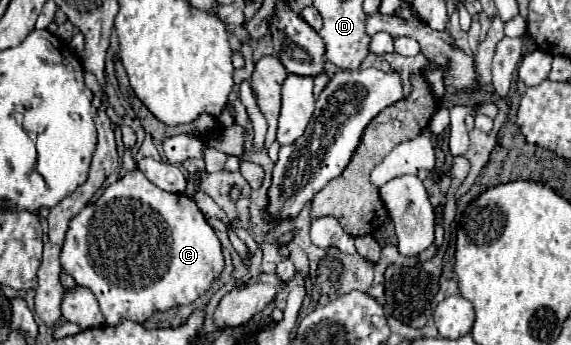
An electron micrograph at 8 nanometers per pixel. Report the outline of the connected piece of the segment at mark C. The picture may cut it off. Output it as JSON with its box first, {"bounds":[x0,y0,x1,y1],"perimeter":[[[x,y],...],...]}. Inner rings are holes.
{"bounds":[60,168,224,324],"perimeter":[[[138,168],[128,172],[124,178],[120,178],[118,182],[114,182],[112,186],[108,186],[104,190],[104,194],[94,202],[94,204],[88,204],[86,208],[82,208],[72,220],[70,220],[70,226],[68,226],[68,232],[66,232],[66,240],[64,240],[64,246],[62,246],[62,252],[60,252],[60,264],[62,268],[76,280],[76,284],[88,288],[94,292],[96,300],[100,302],[100,310],[106,318],[106,324],[118,324],[120,320],[134,320],[134,322],[144,322],[148,320],[148,316],[156,310],[170,310],[170,308],[176,308],[180,304],[192,304],[198,296],[202,296],[212,280],[222,272],[224,268],[224,256],[222,256],[222,246],[220,246],[220,240],[216,236],[216,232],[208,226],[204,214],[198,210],[196,202],[184,194],[170,194],[170,192],[164,192],[160,190],[158,186],[154,186]],[[142,208],[144,208],[144,244],[142,244]]]}

